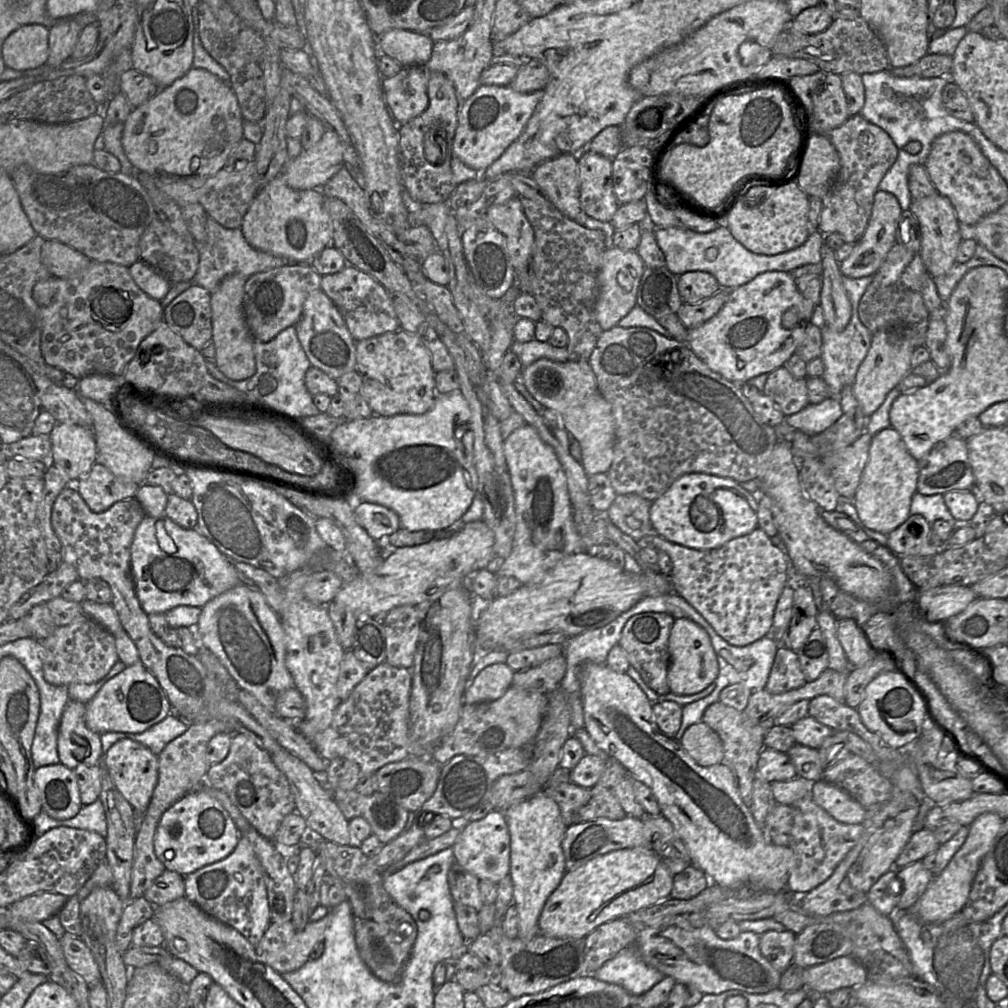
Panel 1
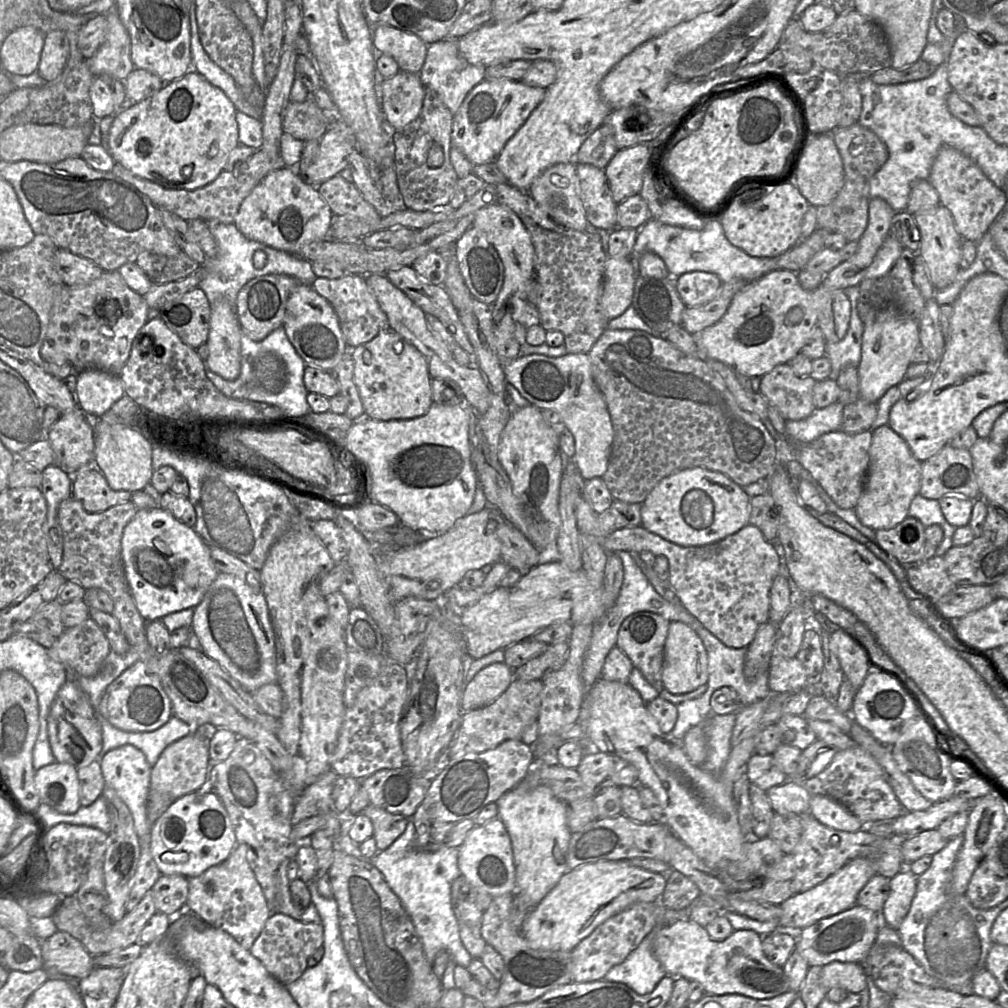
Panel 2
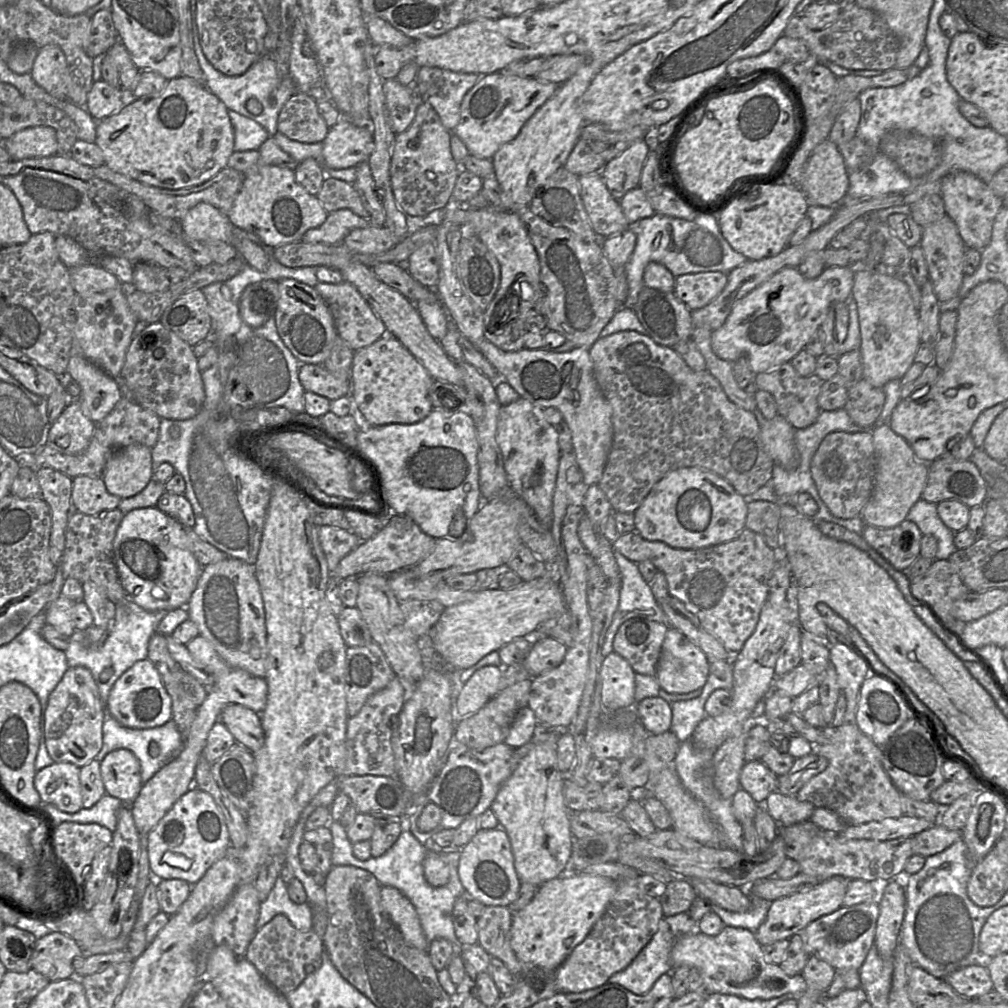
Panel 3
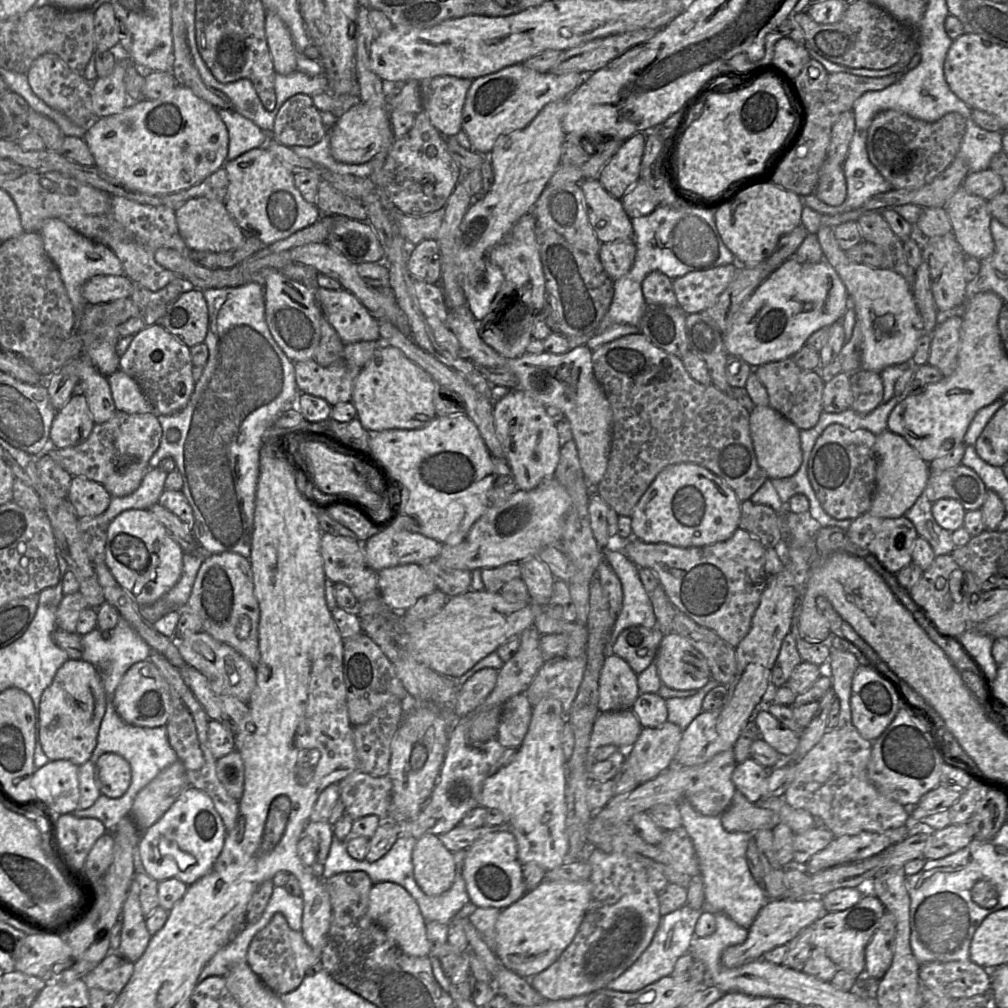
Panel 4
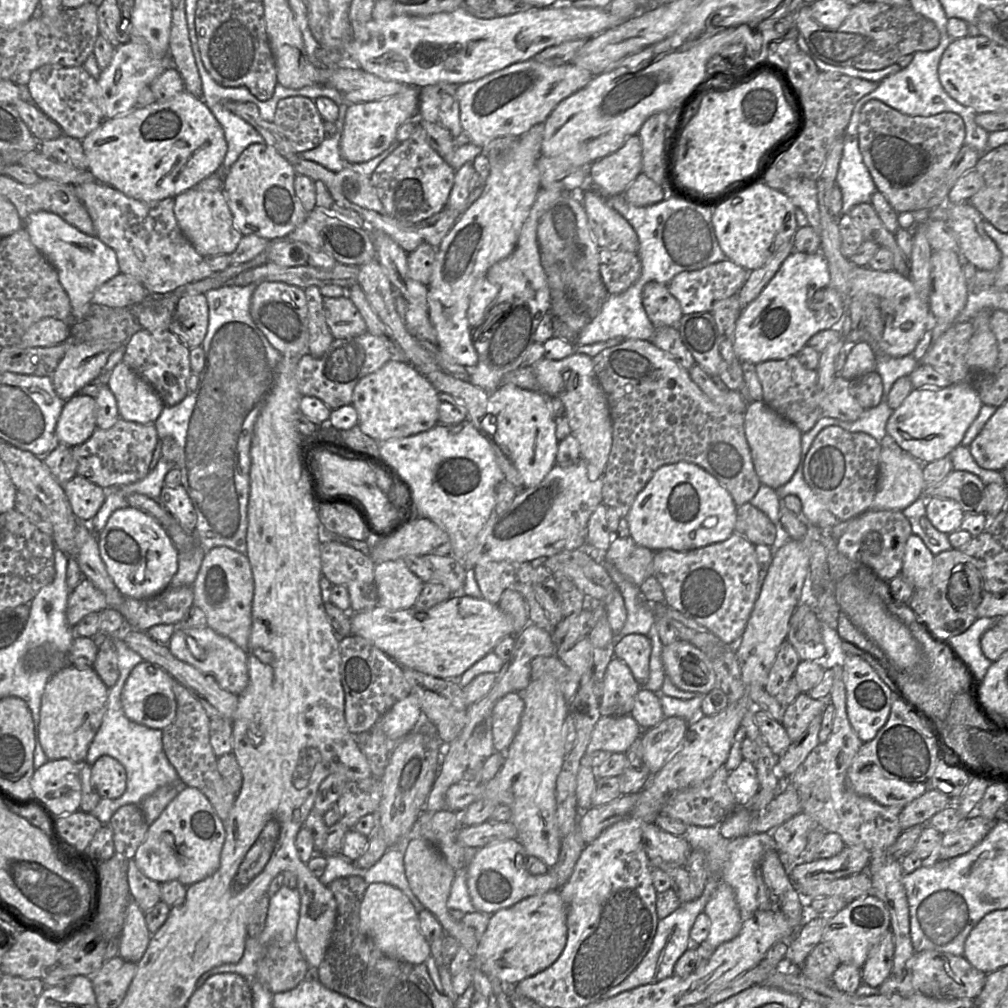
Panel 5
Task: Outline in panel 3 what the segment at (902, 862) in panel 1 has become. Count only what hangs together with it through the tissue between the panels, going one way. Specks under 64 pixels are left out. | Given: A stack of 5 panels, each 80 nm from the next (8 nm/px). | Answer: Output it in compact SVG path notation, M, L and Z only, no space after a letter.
M934 824L911 838L913 855L927 858L944 851L957 840L962 839L962 834L961 831Z

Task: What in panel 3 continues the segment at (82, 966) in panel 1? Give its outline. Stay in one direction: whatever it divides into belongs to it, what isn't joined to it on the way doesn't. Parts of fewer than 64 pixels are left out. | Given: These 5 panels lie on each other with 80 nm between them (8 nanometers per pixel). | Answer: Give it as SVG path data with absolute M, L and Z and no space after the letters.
M52 931L36 939L31 969L46 976L50 982L79 979L75 974L74 961L84 956L74 939L62 932Z

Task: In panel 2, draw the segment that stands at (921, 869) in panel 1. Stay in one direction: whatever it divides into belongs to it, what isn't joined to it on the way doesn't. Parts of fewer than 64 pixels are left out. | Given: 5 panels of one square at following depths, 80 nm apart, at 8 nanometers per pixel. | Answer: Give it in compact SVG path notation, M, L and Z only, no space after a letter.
M908 867L889 881L889 893L880 913L884 925L898 929L916 893L916 876Z

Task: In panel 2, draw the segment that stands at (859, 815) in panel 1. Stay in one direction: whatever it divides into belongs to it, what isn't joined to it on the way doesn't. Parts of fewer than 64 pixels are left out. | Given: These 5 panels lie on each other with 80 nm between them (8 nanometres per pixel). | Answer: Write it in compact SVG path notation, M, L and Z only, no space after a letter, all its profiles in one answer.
M811 795L810 814L819 822L835 830L853 832L863 823L841 804L823 795Z

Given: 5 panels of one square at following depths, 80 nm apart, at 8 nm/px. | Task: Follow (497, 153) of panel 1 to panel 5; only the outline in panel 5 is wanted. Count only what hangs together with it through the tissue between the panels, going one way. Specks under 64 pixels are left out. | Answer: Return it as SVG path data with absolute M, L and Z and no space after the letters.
M536 59L511 64L475 81L460 84L456 88L460 123L470 142L484 147L491 140L503 136L519 136L537 124L544 124L551 112L564 99L586 87L594 78L592 73L573 63L547 66Z

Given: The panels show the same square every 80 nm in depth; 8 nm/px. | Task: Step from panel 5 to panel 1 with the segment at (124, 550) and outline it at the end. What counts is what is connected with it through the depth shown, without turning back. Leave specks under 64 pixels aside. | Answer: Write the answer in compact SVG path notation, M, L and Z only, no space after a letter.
M166 515L159 518L145 516L138 525L131 543L131 569L136 596L145 613L167 613L180 606L202 608L208 601L243 583L234 562L196 529L185 529Z

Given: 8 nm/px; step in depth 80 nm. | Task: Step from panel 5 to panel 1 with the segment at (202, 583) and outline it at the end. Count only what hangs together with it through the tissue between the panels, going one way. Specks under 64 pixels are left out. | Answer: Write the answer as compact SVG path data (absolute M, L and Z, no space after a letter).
M245 582L214 597L201 608L195 633L198 644L211 651L239 687L250 692L268 710L274 711L278 696L295 687L294 679L286 666L286 637L280 615L270 607L258 590Z

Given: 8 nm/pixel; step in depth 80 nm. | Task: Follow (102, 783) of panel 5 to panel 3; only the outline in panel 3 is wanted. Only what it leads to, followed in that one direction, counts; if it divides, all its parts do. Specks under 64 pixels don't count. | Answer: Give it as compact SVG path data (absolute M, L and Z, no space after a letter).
M121 748L109 752L100 761L100 773L105 793L118 798L124 804L131 804L141 788L141 767L137 757Z

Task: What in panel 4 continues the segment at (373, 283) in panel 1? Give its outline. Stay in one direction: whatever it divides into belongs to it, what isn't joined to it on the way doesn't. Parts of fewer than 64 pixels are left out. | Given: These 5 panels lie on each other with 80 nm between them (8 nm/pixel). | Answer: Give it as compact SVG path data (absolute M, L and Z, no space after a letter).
M318 287L316 298L344 344L380 339L378 319L348 290Z

